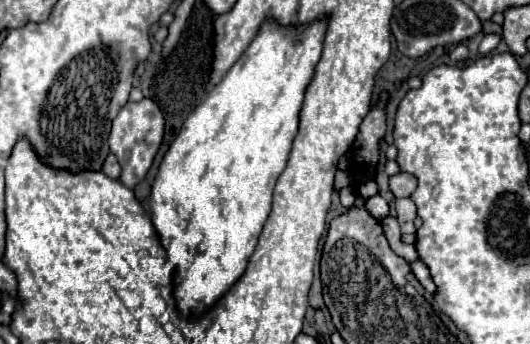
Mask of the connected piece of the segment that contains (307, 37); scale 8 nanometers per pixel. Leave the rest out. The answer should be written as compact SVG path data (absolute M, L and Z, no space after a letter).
M328 16L316 18L310 24L280 24L274 18L266 18L254 40L250 42L250 46L246 48L246 52L238 58L238 62L226 72L226 76L204 95L202 104L198 104L198 108L184 120L178 136L174 138L174 142L170 144L168 152L164 154L164 160L160 164L160 170L156 174L156 180L152 184L152 194L150 194L150 210L152 210L152 224L162 240L162 246L166 250L168 262L176 268L176 276L174 276L174 296L178 302L178 308L182 312L190 312L190 316L194 316L194 312L202 312L202 308L210 308L210 304L214 304L214 300L218 300L218 296L222 296L222 292L226 292L226 288L230 288L230 284L234 284L234 280L238 280L248 264L248 258L252 256L256 244L258 244L258 236L264 228L264 222L270 214L270 204L272 204L272 190L276 186L278 176L282 174L282 170L286 168L288 156L290 156L290 148L292 148L292 140L298 132L298 114L302 110L302 102L304 102L304 92L308 88L308 84L314 78L314 68L322 56L322 44L324 44L324 34L328 30Z

